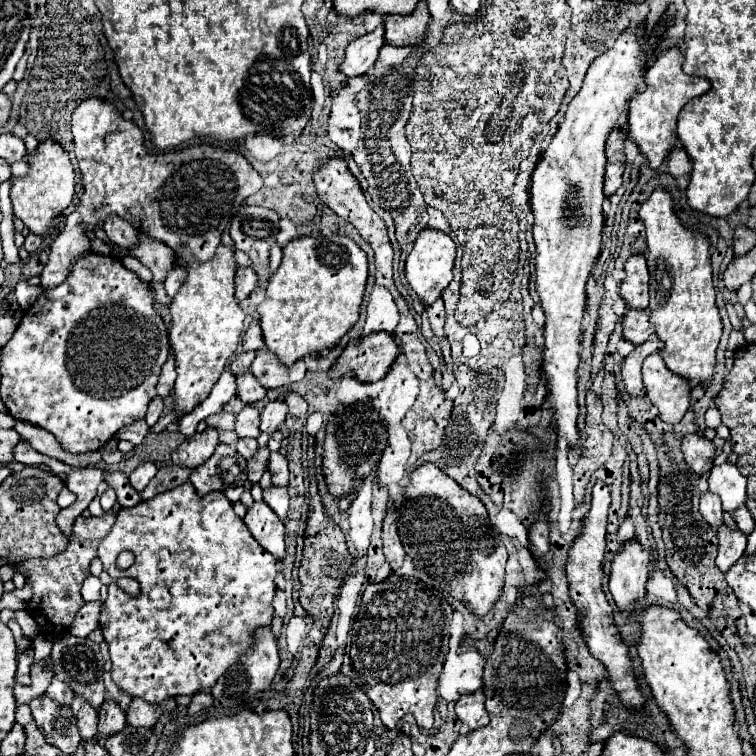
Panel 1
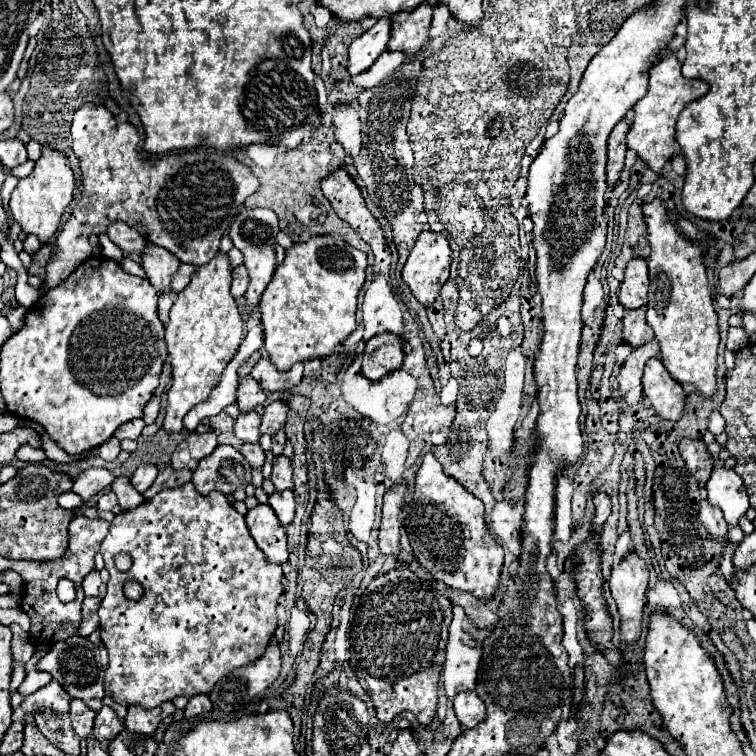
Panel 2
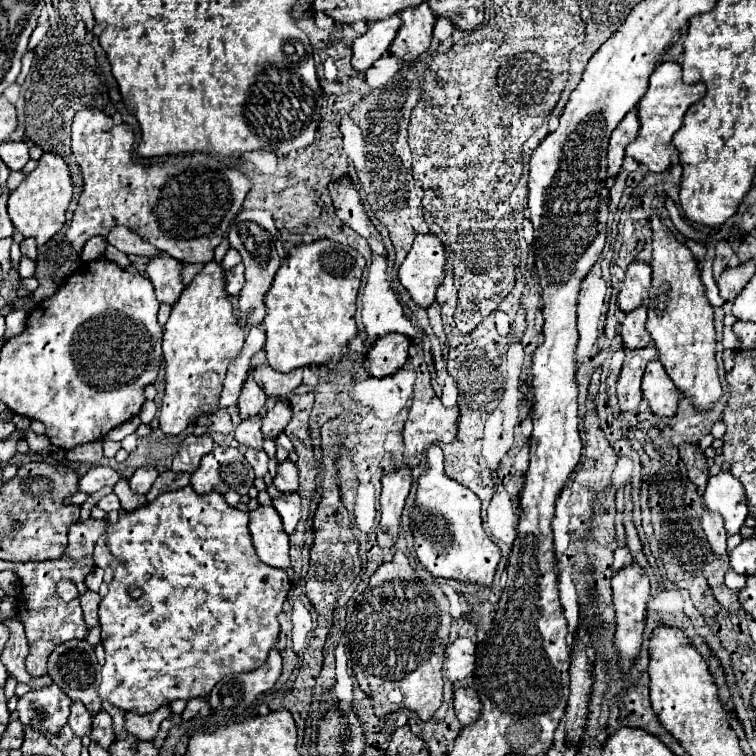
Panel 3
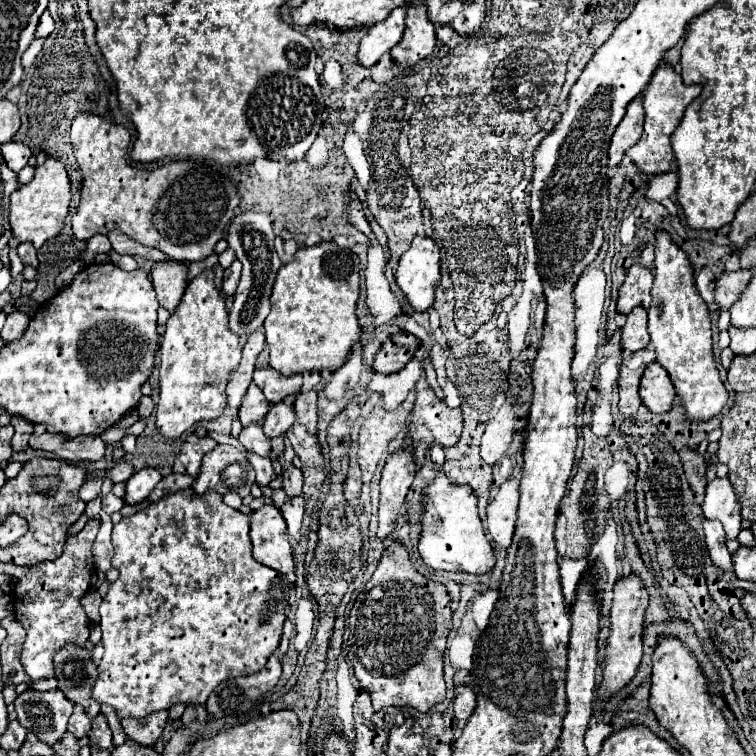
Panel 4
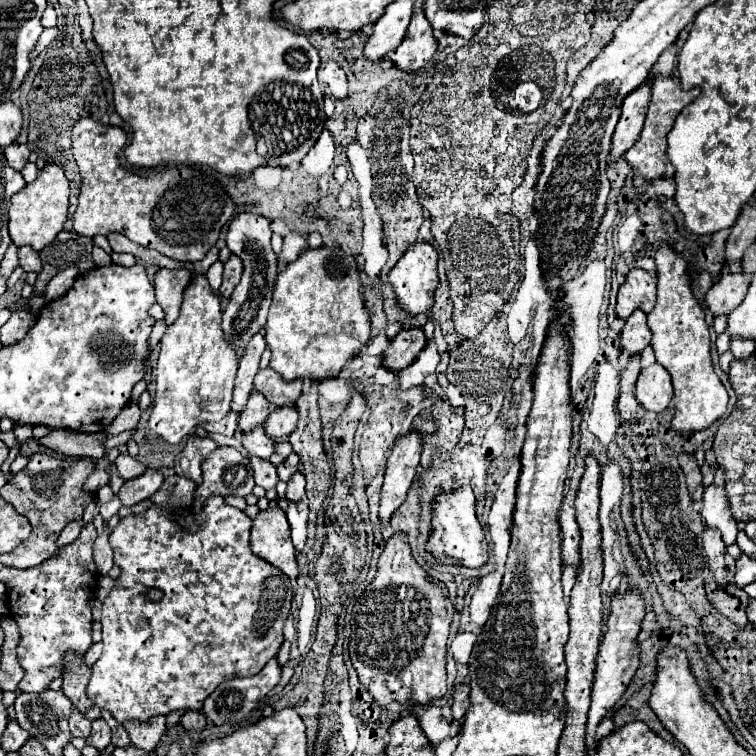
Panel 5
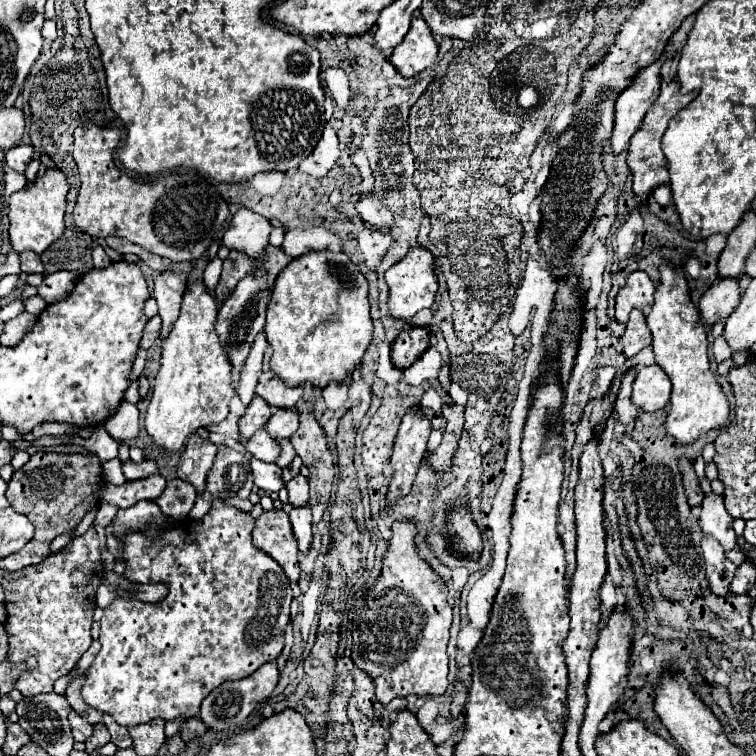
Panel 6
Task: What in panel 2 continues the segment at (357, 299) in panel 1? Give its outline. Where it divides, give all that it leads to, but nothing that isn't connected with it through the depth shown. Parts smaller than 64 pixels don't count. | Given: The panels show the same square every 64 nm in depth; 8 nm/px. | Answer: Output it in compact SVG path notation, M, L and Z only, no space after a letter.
M312 236L306 242L294 242L258 304L272 364L288 370L296 362L334 354L334 348L356 328L356 298L364 280L366 254L342 238Z

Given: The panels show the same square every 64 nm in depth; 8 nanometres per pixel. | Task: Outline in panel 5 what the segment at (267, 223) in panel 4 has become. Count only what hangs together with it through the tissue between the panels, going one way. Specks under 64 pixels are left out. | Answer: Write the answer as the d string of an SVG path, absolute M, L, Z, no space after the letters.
M250 212L236 214L226 234L226 246L232 250L232 254L236 254L242 260L244 272L242 272L240 284L234 288L228 300L228 306L222 314L222 328L224 328L224 338L236 348L240 356L244 354L250 338L264 328L266 314L272 302L272 290L278 274L278 256L272 252L270 236L272 236L272 230L270 230L268 218L260 214L250 214Z

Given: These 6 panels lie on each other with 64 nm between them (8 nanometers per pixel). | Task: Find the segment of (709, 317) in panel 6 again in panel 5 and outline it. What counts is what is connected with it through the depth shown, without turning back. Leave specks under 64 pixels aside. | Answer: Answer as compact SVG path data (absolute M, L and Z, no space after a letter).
M722 274L706 294L708 310L714 316L730 314L746 296L750 280L744 274Z

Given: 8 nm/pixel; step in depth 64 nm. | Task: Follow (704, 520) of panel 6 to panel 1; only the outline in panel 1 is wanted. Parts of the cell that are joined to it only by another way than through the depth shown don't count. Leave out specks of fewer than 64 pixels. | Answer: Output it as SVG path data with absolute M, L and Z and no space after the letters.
M724 462L720 466L712 466L708 482L710 492L722 498L722 508L728 514L732 514L740 504L746 502L746 478L740 474L736 464Z

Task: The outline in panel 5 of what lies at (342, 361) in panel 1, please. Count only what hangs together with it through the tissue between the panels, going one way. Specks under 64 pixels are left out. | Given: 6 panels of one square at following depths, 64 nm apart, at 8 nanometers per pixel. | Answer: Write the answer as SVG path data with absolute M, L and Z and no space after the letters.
M400 330L388 344L386 352L382 354L382 364L392 370L400 372L414 362L418 352L426 346L426 336L422 330Z

